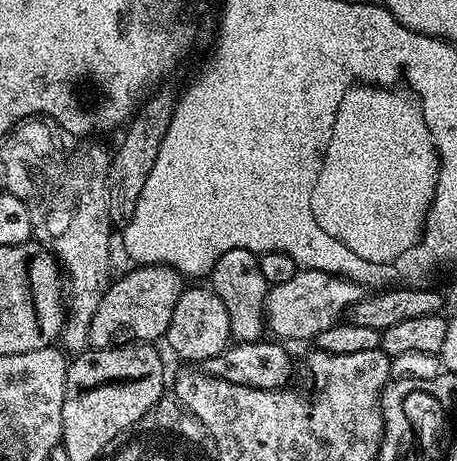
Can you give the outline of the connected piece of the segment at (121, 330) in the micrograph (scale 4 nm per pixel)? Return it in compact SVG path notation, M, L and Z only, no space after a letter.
M145 264L133 267L133 272L125 274L121 280L113 279L98 302L98 308L90 322L88 344L92 348L114 348L137 342L156 342L163 337L170 326L170 318L174 318L174 306L178 306L178 298L186 287L185 277L175 268L167 268L165 264Z

